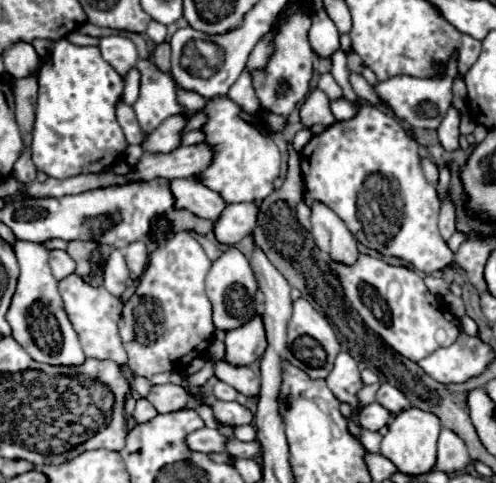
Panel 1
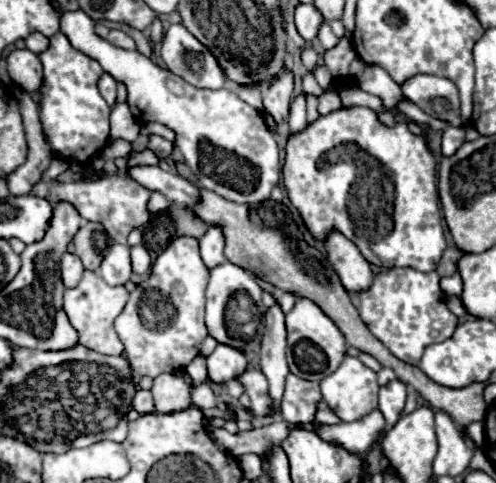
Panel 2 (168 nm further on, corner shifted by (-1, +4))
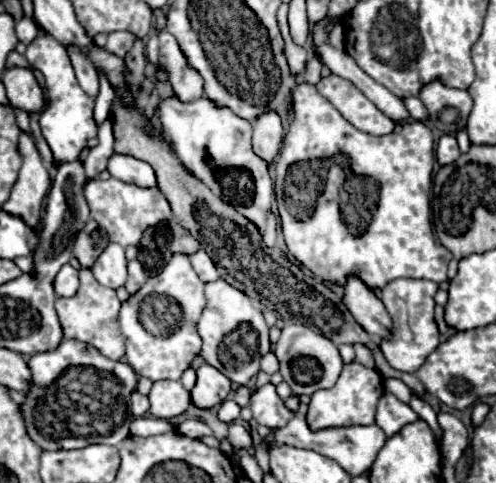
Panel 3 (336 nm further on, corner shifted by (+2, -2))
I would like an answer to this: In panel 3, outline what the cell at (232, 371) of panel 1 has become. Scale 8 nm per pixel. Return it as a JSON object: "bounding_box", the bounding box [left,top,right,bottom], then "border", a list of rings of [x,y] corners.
{"bounding_box":[249,383,295,427],"border":[[[271,383],[251,393],[249,407],[253,411],[253,419],[257,421],[257,425],[265,425],[265,427],[283,427],[295,415],[287,411],[287,407],[283,405],[283,399],[277,395],[275,385]]]}

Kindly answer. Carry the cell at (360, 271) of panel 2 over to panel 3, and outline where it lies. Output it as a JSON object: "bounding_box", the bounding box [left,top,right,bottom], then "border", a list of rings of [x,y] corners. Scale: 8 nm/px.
{"bounding_box":[343,275,391,339],"border":[[[349,275],[343,285],[345,297],[343,303],[353,315],[353,319],[369,333],[381,339],[387,339],[391,333],[391,317],[387,315],[381,299],[369,289],[359,277]]]}

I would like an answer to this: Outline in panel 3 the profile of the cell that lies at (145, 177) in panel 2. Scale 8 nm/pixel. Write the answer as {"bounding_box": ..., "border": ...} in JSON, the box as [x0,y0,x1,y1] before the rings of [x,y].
{"bounding_box":[107,153,157,187],"border":[[[113,153],[109,159],[107,171],[111,173],[111,177],[125,181],[125,183],[135,183],[137,187],[157,187],[153,167],[131,155]]]}

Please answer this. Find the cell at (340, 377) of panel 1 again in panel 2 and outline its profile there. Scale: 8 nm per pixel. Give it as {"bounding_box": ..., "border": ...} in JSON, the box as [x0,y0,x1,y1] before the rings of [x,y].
{"bounding_box":[320,355,378,421],"border":[[[346,355],[342,365],[328,375],[326,379],[320,381],[320,391],[322,399],[328,403],[328,407],[342,419],[342,421],[358,421],[370,411],[378,407],[378,383],[376,383],[376,373],[368,369],[358,357]]]}

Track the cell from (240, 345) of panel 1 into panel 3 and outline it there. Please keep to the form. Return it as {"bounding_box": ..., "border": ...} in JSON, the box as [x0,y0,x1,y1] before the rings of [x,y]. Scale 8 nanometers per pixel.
{"bounding_box":[191,363,233,407],"border":[[[203,363],[197,369],[197,383],[191,391],[191,399],[197,407],[213,407],[229,397],[233,391],[231,381],[209,363]]]}

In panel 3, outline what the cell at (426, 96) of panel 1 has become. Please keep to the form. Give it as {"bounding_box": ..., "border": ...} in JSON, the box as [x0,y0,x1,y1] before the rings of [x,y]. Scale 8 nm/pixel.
{"bounding_box":[419,81,473,135],"border":[[[431,81],[423,85],[419,99],[429,111],[427,121],[439,131],[453,135],[465,129],[465,123],[473,105],[467,91],[445,87],[441,81]]]}

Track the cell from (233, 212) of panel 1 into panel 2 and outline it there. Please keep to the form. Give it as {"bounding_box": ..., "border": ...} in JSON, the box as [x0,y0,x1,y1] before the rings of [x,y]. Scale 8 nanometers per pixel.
{"bounding_box":[200,227,226,269],"border":[[[210,227],[206,231],[206,235],[200,239],[200,255],[202,255],[202,261],[208,269],[214,269],[226,261],[222,249],[224,249],[222,231]]]}

